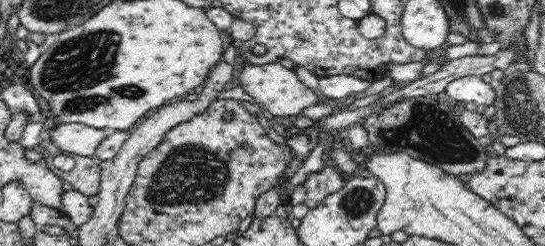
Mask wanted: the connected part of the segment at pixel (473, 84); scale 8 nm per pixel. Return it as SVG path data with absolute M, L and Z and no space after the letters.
M466 76L452 82L446 88L448 96L460 102L475 104L480 110L486 107L494 107L496 102L496 91L494 84L486 84L481 77Z

